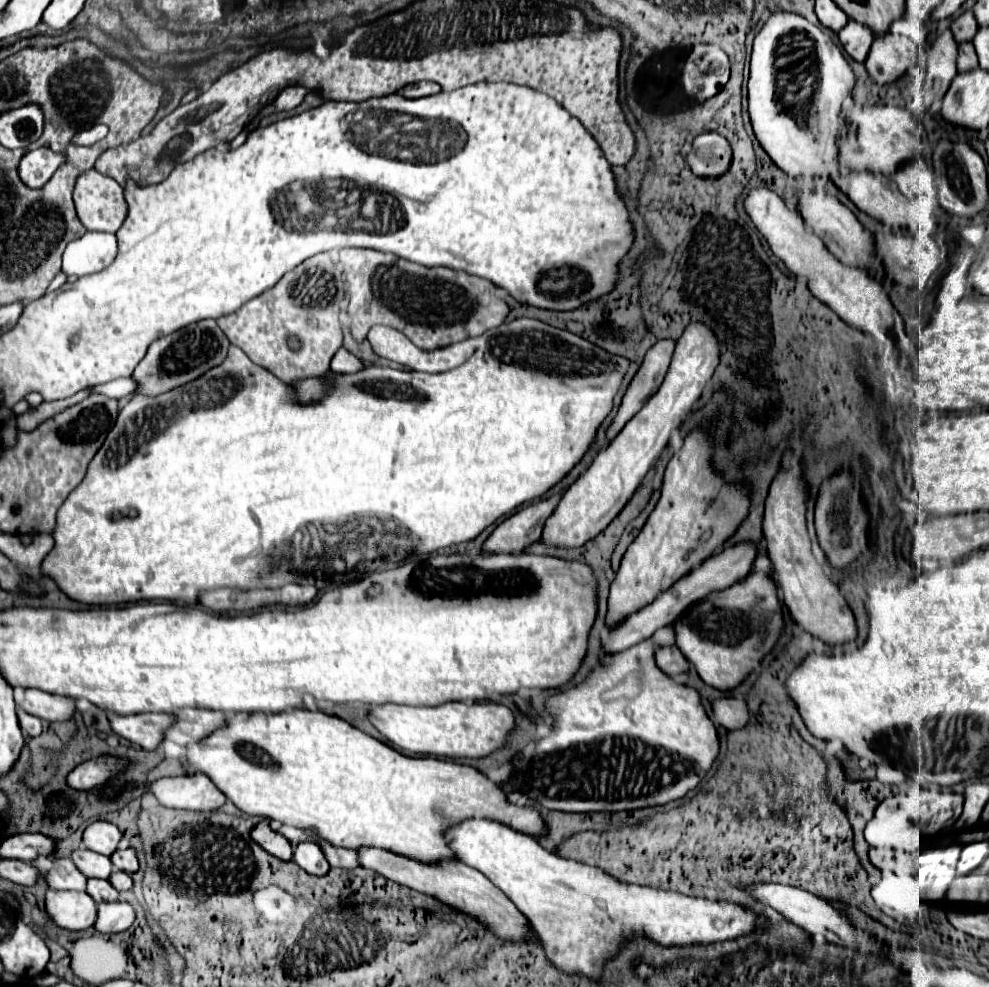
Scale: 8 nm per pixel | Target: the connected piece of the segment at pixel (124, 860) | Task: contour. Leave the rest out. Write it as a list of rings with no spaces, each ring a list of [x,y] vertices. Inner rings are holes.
[[[119,849],[119,851],[113,853],[111,861],[117,869],[123,869],[127,873],[139,871],[139,857],[137,857],[135,849]]]

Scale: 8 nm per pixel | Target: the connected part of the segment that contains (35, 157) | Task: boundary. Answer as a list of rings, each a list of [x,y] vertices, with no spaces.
[[[49,149],[29,151],[21,159],[21,179],[29,183],[29,187],[41,187],[61,164],[63,164],[63,155],[57,155]]]

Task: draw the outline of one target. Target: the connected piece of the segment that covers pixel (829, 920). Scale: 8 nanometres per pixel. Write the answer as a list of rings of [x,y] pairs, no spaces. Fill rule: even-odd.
[[[751,883],[751,885],[741,885],[741,887],[747,895],[765,903],[769,909],[783,915],[789,923],[805,929],[811,935],[823,935],[831,943],[841,943],[841,945],[853,947],[853,949],[863,949],[863,951],[877,951],[879,949],[879,945],[873,937],[857,931],[837,909],[833,909],[829,903],[825,903],[823,899],[819,899],[817,895],[813,895],[809,891],[789,887],[789,885],[773,885],[773,883]]]

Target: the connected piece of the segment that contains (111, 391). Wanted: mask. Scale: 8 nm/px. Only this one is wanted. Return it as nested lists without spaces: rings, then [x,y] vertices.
[[[127,377],[127,379],[117,379],[117,381],[109,381],[105,385],[91,387],[89,395],[107,395],[107,397],[113,397],[113,399],[133,395],[133,379]]]

